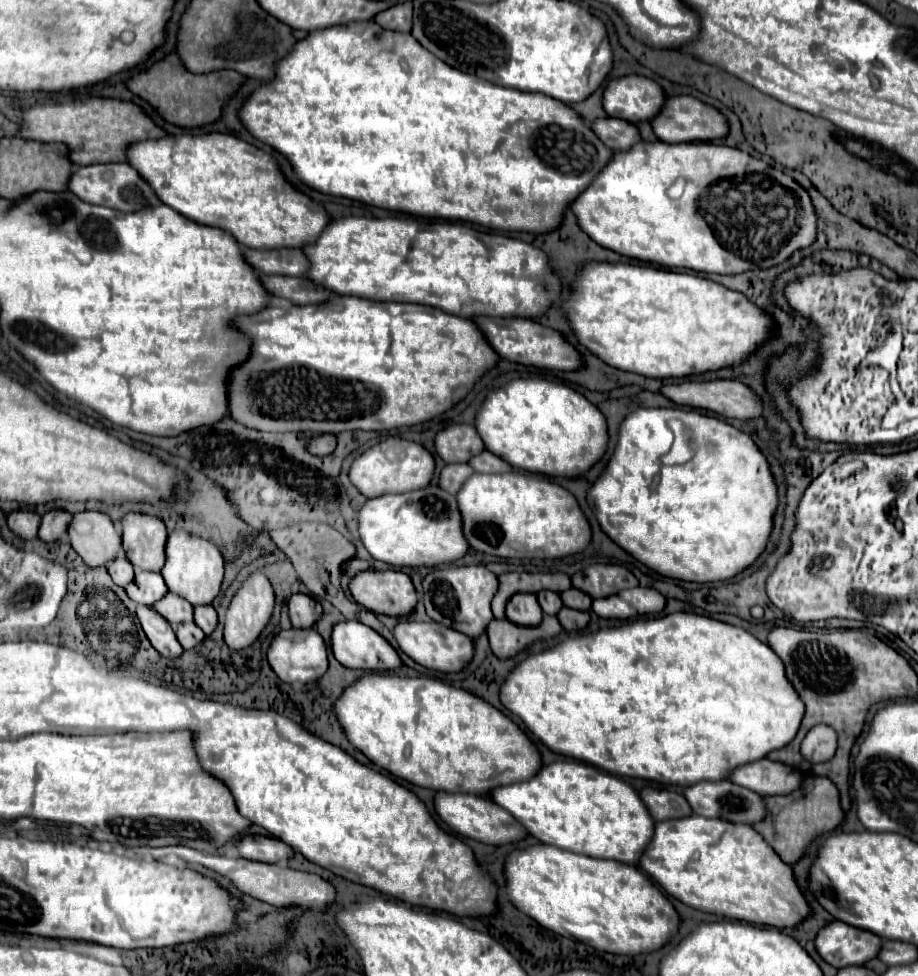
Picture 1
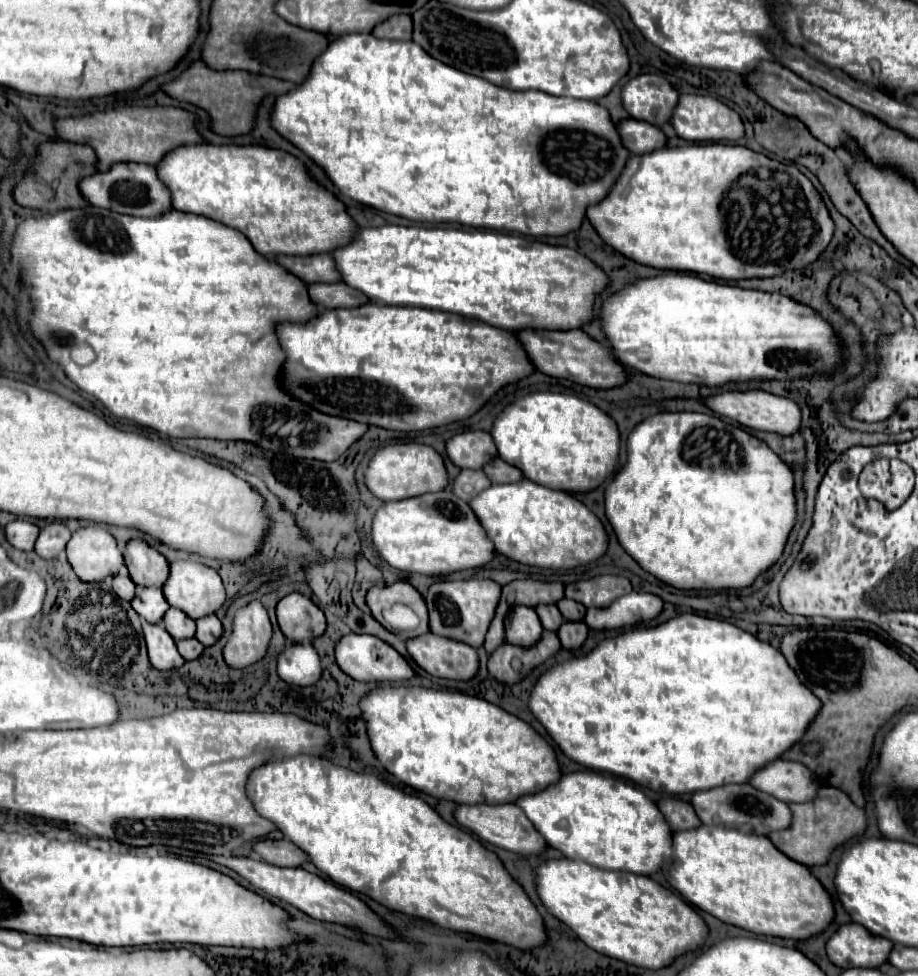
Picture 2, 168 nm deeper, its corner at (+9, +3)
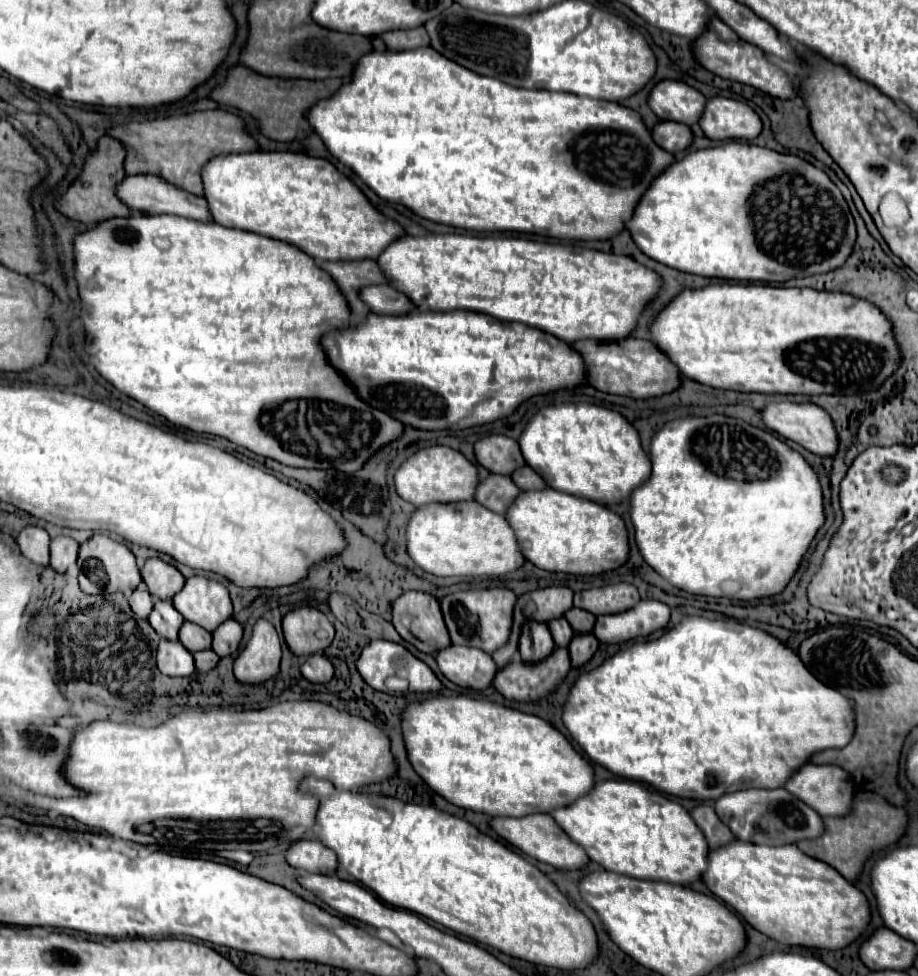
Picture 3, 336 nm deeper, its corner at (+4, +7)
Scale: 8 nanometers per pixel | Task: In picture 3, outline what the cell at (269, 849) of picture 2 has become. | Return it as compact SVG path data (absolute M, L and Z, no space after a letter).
M302 839L298 843L294 843L288 853L286 859L292 867L296 867L298 871L304 873L322 873L322 875L334 875L338 869L338 861L336 861L336 853L332 853L332 849L324 847L320 841L310 841L310 839Z

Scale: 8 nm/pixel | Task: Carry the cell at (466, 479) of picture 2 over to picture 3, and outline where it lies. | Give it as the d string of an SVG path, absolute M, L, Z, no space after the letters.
M490 475L488 479L480 481L476 491L476 501L494 513L506 515L508 505L512 505L512 501L518 495L520 495L520 489L516 487L516 483L512 483L512 477Z

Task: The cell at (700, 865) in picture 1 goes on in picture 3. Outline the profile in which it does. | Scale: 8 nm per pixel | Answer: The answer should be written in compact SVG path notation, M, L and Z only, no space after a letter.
M736 839L722 849L712 849L708 857L708 869L704 873L704 883L716 897L720 897L728 907L740 913L754 929L784 945L800 945L828 951L844 949L866 931L872 919L870 903L860 889L840 877L840 873L836 873L836 869L832 869L828 863L800 853L796 845L768 847Z

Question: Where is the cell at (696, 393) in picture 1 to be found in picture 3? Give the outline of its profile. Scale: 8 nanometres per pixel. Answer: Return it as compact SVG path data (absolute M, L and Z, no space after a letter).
M772 403L762 411L762 419L768 429L780 433L782 437L802 445L804 449L820 455L834 457L836 455L836 429L832 429L832 419L824 409L814 403Z

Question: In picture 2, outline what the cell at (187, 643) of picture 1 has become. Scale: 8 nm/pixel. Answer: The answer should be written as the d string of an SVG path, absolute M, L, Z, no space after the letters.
M195 637L185 639L185 641L177 641L177 649L183 655L183 659L187 659L187 661L197 659L203 653L203 645Z

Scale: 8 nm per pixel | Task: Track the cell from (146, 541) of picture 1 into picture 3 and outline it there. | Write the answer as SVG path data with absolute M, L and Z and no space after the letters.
M148 559L142 569L142 579L150 595L162 601L172 599L184 587L184 581L186 581L176 567L164 563L162 559Z

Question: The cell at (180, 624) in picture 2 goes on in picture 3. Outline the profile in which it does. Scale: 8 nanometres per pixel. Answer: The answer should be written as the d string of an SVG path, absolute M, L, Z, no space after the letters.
M184 621L182 629L180 629L180 643L182 643L190 653L198 653L200 649L210 649L210 645L212 645L212 635L210 635L206 629L202 629L202 627L194 625L194 623Z

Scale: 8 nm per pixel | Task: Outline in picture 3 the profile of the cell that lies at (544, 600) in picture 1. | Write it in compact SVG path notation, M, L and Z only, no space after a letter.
M564 617L552 619L552 621L548 623L548 629L550 629L556 645L564 645L564 647L570 645L570 641L572 641L572 637L574 637L574 631L572 631L570 623L568 623Z

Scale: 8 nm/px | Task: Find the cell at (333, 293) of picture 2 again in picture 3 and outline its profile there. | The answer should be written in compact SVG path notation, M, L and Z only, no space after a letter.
M390 285L364 287L360 291L360 297L376 315L408 315L416 311L416 305L412 305L408 297L404 297L398 289L392 289Z

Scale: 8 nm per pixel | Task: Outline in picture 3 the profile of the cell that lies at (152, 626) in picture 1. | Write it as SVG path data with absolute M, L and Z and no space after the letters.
M160 641L158 647L158 669L168 677L188 677L194 673L194 659L180 641Z

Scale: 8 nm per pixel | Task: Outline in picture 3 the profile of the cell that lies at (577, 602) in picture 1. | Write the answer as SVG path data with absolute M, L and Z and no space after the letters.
M576 607L566 613L566 619L572 625L574 633L592 633L594 623L596 623L596 617L592 613L582 611L582 609L576 609Z

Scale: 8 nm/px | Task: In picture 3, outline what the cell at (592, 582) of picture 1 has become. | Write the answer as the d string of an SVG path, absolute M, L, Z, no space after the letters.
M628 583L606 585L598 589L580 591L574 595L574 607L590 611L592 615L614 615L626 609L632 609L640 601L638 589Z

